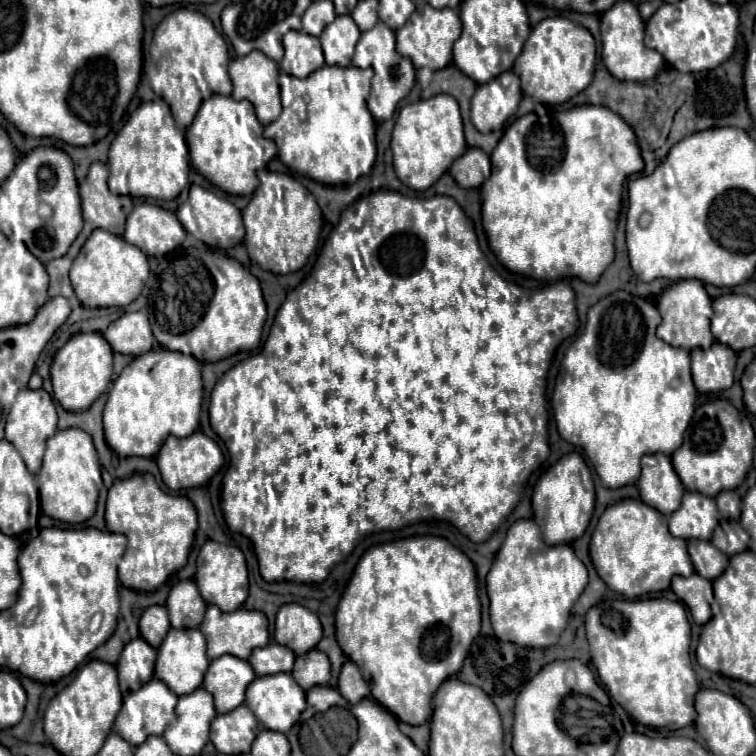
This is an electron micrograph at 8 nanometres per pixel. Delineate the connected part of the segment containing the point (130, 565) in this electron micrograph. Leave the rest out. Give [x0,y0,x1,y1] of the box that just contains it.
[105,473,197,591]

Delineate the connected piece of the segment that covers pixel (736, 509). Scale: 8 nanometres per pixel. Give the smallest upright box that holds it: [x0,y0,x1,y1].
[715,491,741,519]

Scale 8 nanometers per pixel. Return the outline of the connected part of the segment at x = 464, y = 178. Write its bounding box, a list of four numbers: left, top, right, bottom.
[449,149,489,187]

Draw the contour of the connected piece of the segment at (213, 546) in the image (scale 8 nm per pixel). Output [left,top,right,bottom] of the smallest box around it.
[195,541,249,611]

